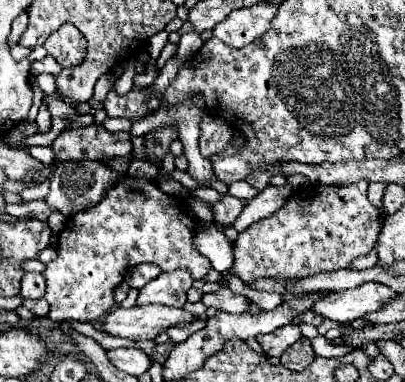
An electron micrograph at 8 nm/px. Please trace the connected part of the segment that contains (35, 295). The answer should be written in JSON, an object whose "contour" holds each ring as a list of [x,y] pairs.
{"contour":[[[25,273],[21,281],[21,295],[25,299],[41,299],[45,295],[45,277],[39,273]]]}

